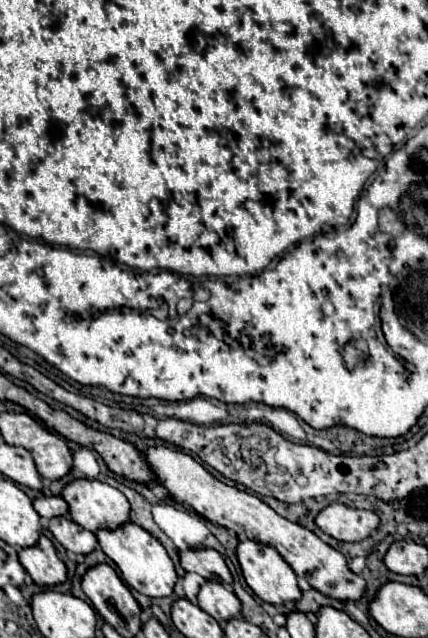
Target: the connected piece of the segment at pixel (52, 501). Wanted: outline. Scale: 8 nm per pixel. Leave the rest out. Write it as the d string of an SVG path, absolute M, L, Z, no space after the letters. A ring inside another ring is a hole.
M39 496L33 500L33 508L39 516L53 518L53 516L67 516L67 506L61 496Z

